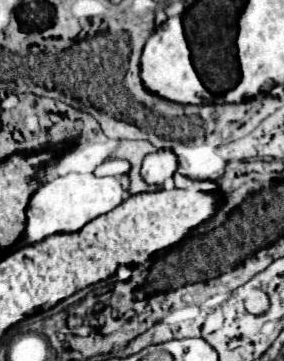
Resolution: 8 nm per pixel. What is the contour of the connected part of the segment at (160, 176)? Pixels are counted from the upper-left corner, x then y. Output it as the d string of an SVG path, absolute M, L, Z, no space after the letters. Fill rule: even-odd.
M158 150L154 154L148 154L142 164L142 178L148 184L164 184L164 180L172 178L172 174L178 168L178 158L172 150Z

